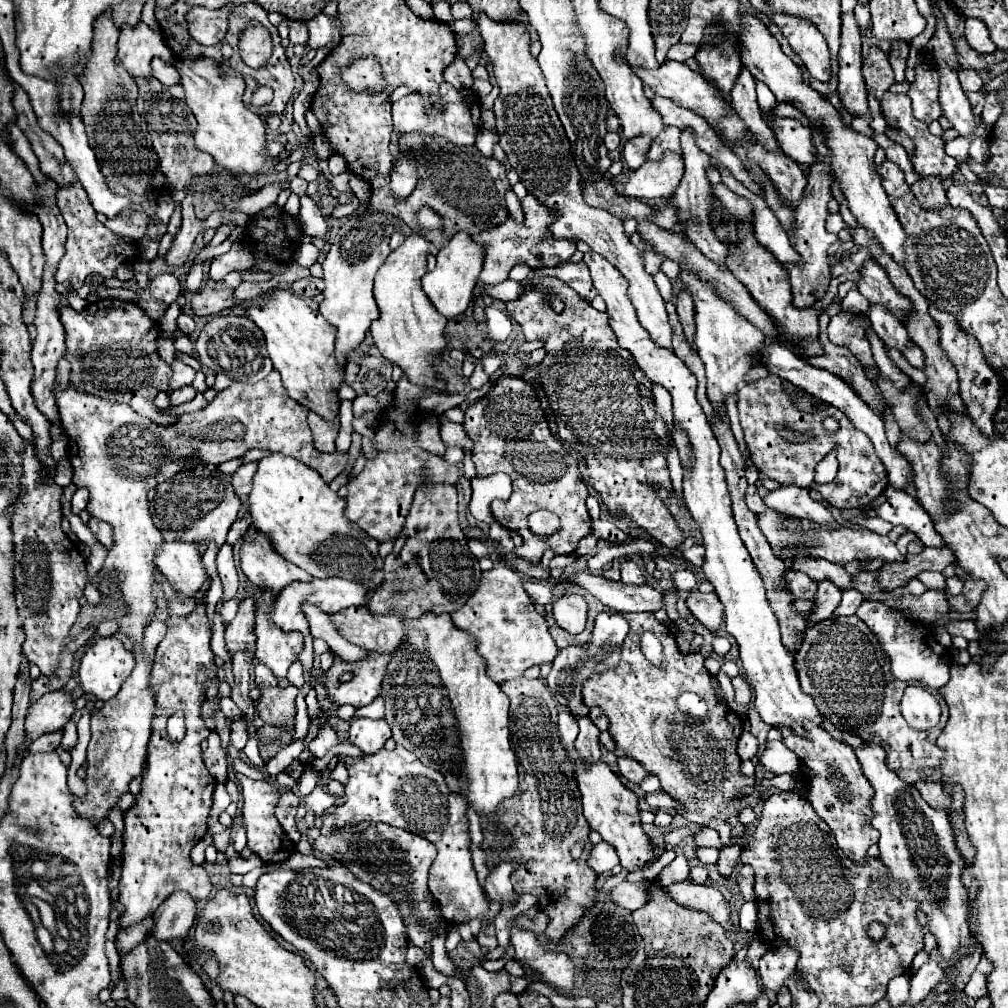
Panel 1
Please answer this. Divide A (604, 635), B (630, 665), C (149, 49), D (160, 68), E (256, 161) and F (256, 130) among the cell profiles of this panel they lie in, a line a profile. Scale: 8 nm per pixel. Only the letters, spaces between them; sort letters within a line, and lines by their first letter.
A
B
C
D
E F

